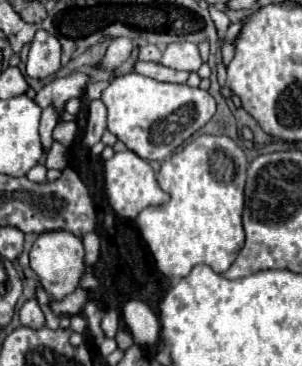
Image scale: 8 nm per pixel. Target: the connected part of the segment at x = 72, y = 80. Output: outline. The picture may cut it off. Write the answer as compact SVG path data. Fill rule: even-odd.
M71 73L67 77L55 77L51 83L43 85L37 95L35 95L35 103L45 109L45 107L55 107L57 113L57 123L63 123L63 113L65 113L65 105L69 99L73 97L81 97L85 91L85 85L89 83L89 75L87 73Z

